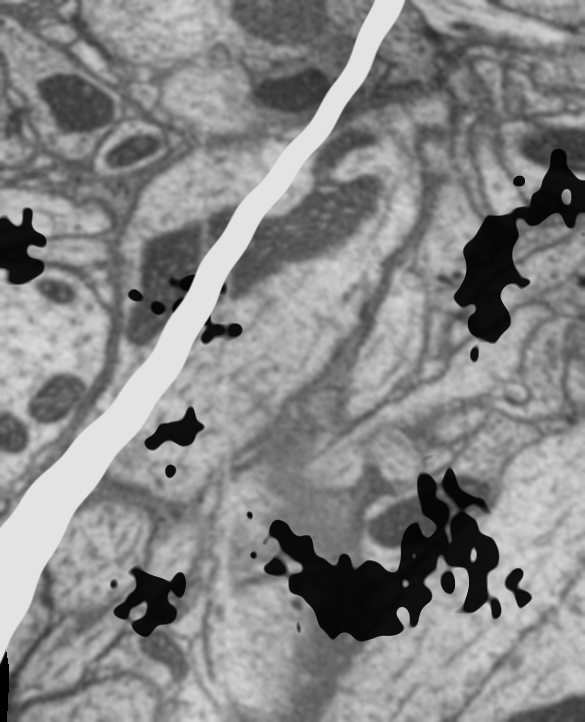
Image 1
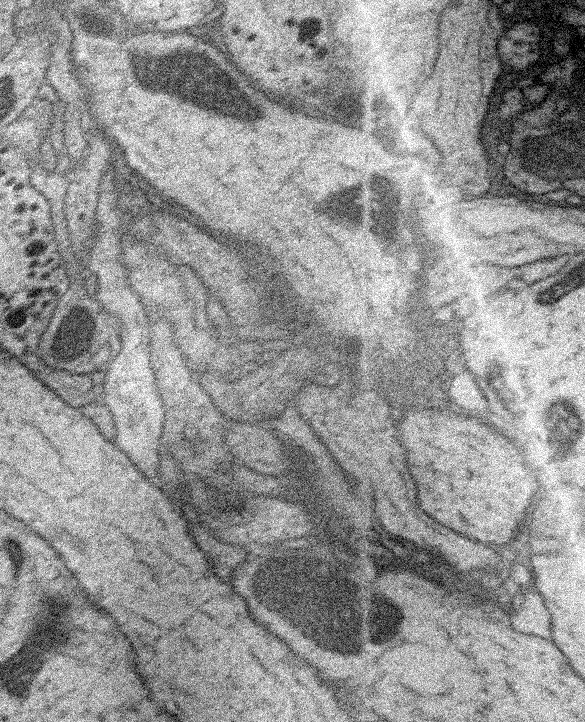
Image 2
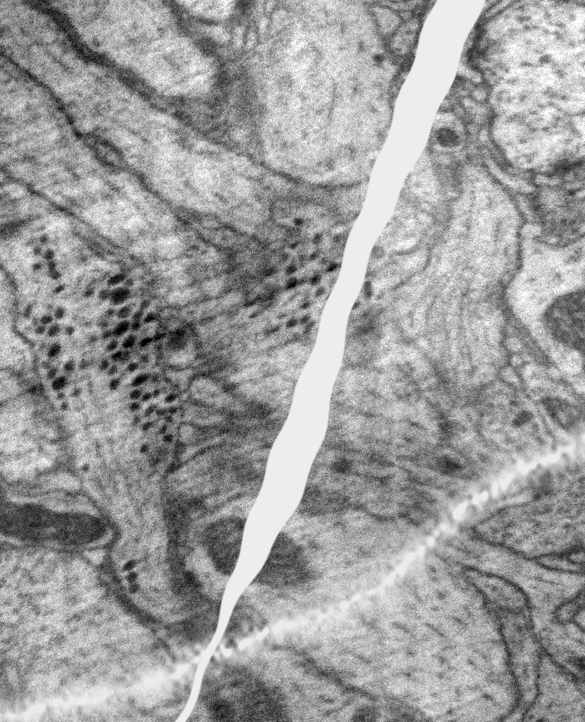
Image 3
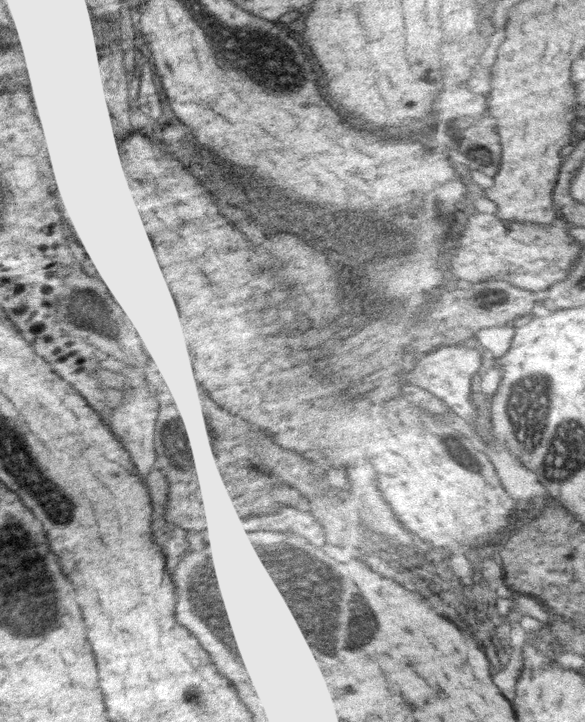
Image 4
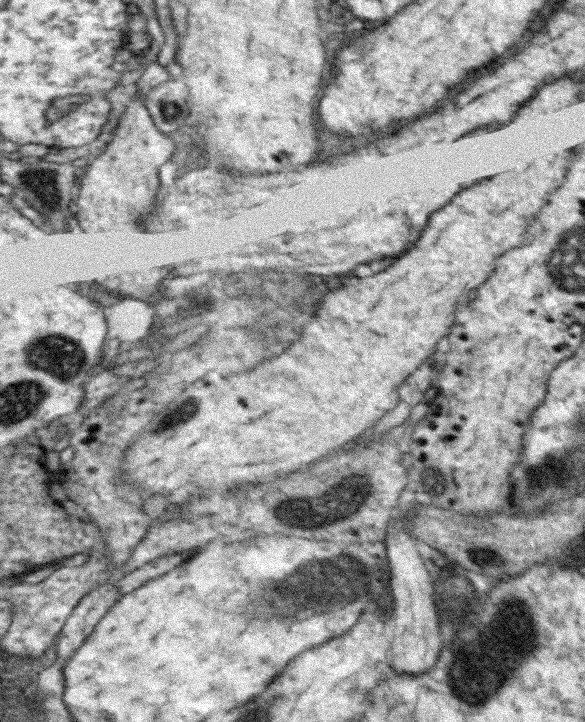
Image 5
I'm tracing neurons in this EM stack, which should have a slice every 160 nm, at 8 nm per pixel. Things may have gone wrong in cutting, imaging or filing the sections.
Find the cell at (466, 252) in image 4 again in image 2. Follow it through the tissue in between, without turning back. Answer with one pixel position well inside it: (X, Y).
(501, 231)

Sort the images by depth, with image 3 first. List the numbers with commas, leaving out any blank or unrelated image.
3, 5, 4, 2, 1

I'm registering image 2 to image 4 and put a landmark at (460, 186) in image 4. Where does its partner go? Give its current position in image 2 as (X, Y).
(395, 164)

